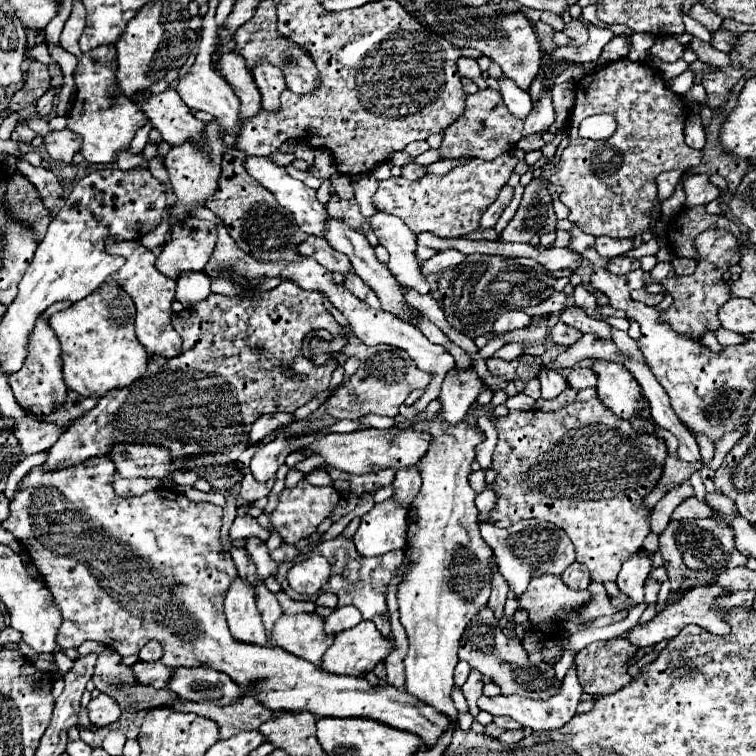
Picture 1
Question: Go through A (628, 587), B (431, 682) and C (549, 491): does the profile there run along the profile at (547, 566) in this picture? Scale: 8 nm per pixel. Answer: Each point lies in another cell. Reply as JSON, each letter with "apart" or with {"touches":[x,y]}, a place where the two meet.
{"A":"apart","B":{"touches":[478,525]},"C":{"touches":[525,519]}}

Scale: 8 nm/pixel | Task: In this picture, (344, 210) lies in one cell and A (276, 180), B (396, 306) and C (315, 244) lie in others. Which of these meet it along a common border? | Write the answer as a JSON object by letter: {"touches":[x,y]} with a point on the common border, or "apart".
{"A":{"touches":[327,210]},"B":{"touches":[346,224]},"C":"apart"}

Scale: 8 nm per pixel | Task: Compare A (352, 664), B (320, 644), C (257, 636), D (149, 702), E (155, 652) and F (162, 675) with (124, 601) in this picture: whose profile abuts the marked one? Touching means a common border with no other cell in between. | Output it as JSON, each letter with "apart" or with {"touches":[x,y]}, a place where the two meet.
{"A":{"touches":[339,674]},"B":{"touches":[294,655]},"C":{"touches":[228,624]},"D":{"touches":[116,651]},"E":{"touches":[156,641]},"F":{"touches":[166,664]}}

